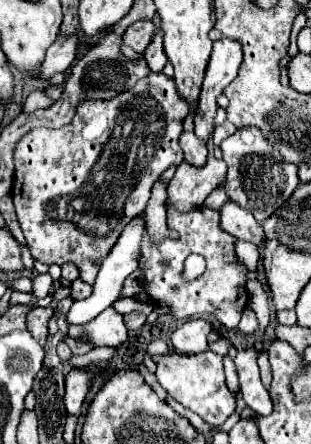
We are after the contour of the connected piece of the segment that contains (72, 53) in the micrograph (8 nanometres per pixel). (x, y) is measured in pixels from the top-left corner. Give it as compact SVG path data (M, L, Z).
M72 34L68 38L58 36L58 40L48 48L46 60L44 60L42 68L40 68L40 76L44 80L50 80L52 74L66 72L72 66L74 58L76 58L76 42L78 42L76 34Z

